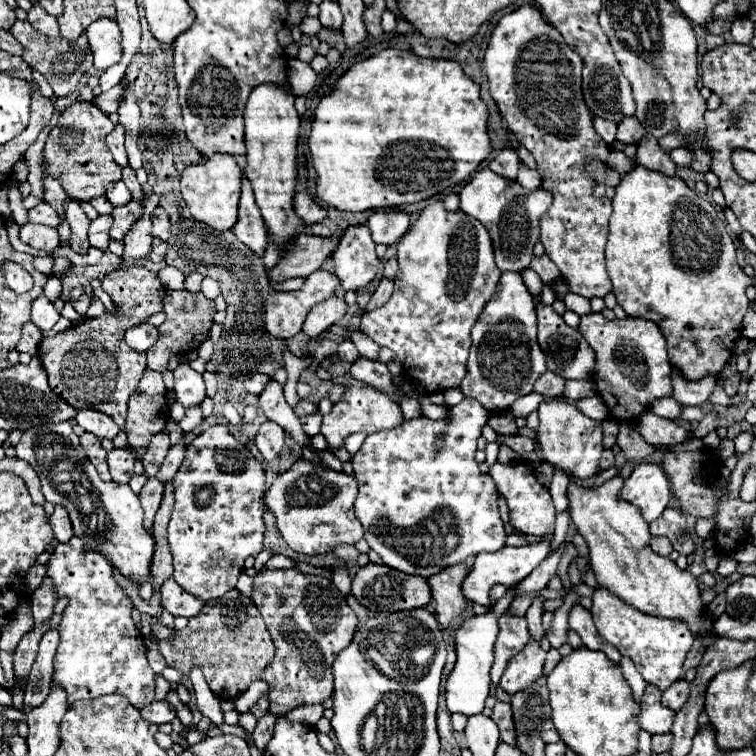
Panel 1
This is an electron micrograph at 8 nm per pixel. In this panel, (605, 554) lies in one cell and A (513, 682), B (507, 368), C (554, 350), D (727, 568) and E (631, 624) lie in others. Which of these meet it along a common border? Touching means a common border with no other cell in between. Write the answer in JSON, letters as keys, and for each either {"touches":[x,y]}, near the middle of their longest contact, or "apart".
{"A":"apart","B":"apart","C":"apart","D":"apart","E":{"touches":[643,611]}}

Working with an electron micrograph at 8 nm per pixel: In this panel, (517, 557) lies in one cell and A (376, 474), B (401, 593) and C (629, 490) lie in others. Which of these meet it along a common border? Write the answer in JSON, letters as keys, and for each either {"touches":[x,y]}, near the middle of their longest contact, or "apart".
{"A":{"touches":[488,551]},"B":"apart","C":"apart"}

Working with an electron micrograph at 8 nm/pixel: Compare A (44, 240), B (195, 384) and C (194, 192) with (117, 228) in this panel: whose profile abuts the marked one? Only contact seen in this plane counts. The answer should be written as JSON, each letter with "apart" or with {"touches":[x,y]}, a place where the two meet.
{"A":"apart","B":"apart","C":"apart"}

